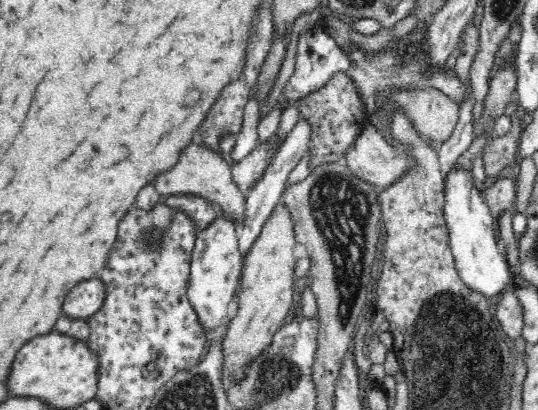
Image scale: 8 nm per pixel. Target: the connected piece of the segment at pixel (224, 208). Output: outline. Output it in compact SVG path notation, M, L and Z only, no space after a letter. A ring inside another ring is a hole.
M191 142L182 149L178 162L170 170L161 172L152 183L164 198L175 194L191 194L203 197L215 203L221 214L242 226L246 212L246 197L233 181L231 163L226 157L211 150L205 144Z

